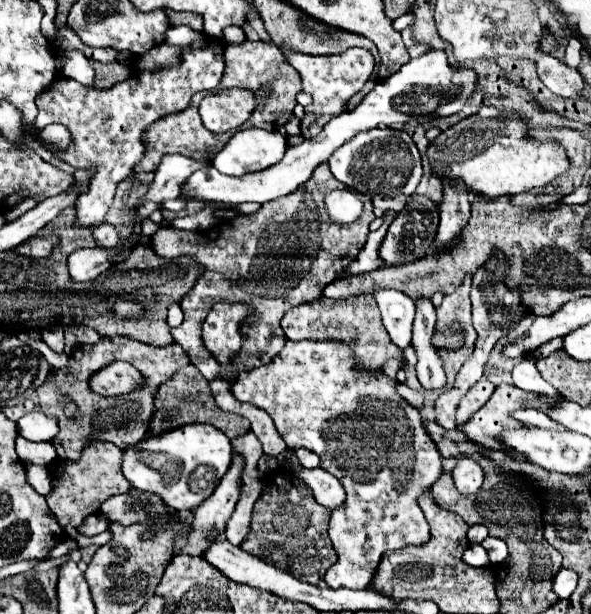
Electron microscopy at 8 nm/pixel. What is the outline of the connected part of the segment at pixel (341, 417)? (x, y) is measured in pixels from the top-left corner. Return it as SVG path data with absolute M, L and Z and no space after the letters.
M286 341L284 349L262 367L240 371L232 393L240 401L254 403L270 413L278 433L286 441L288 449L302 447L304 433L320 433L332 445L320 455L320 467L330 471L346 489L344 505L332 509L328 535L338 555L338 561L326 571L324 579L330 589L370 589L376 577L376 569L386 551L396 551L406 545L424 545L430 539L428 521L418 507L418 497L428 491L442 473L440 453L432 439L426 435L418 409L410 407L396 391L394 381L384 373L372 377L368 371L358 371L358 361L348 347L334 341Z

